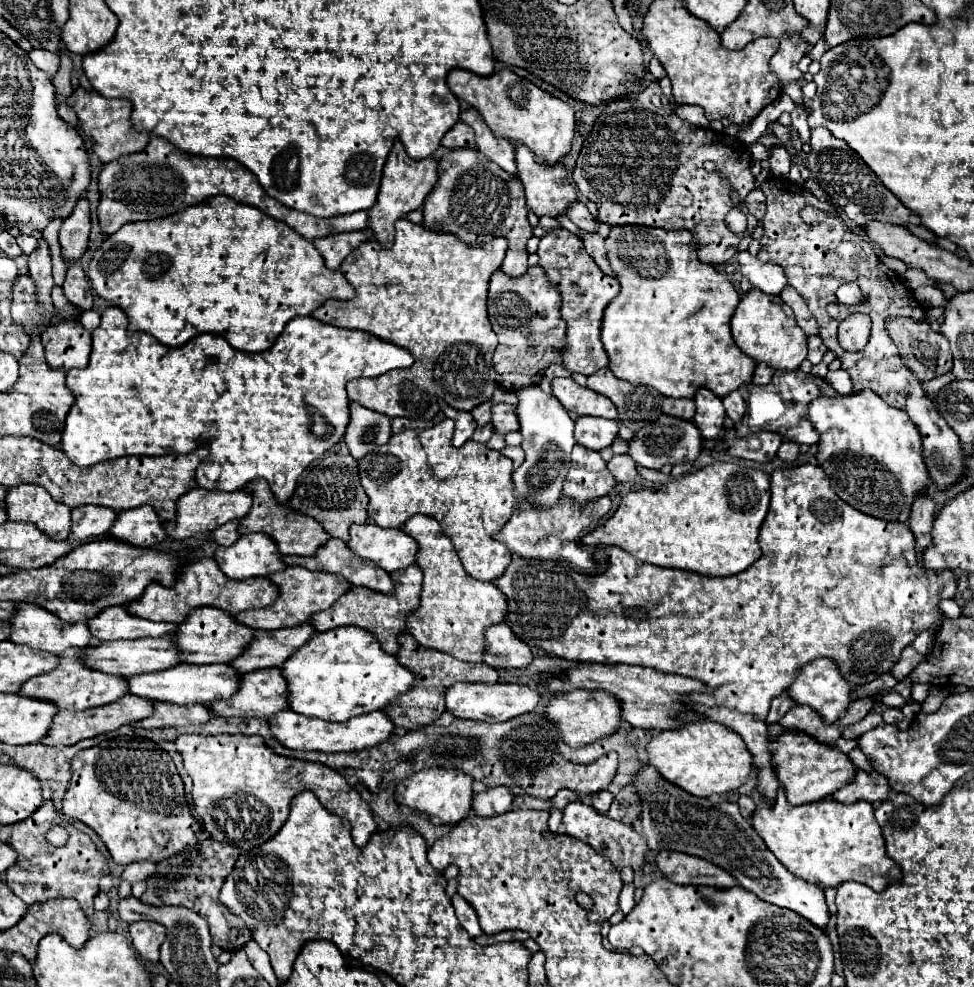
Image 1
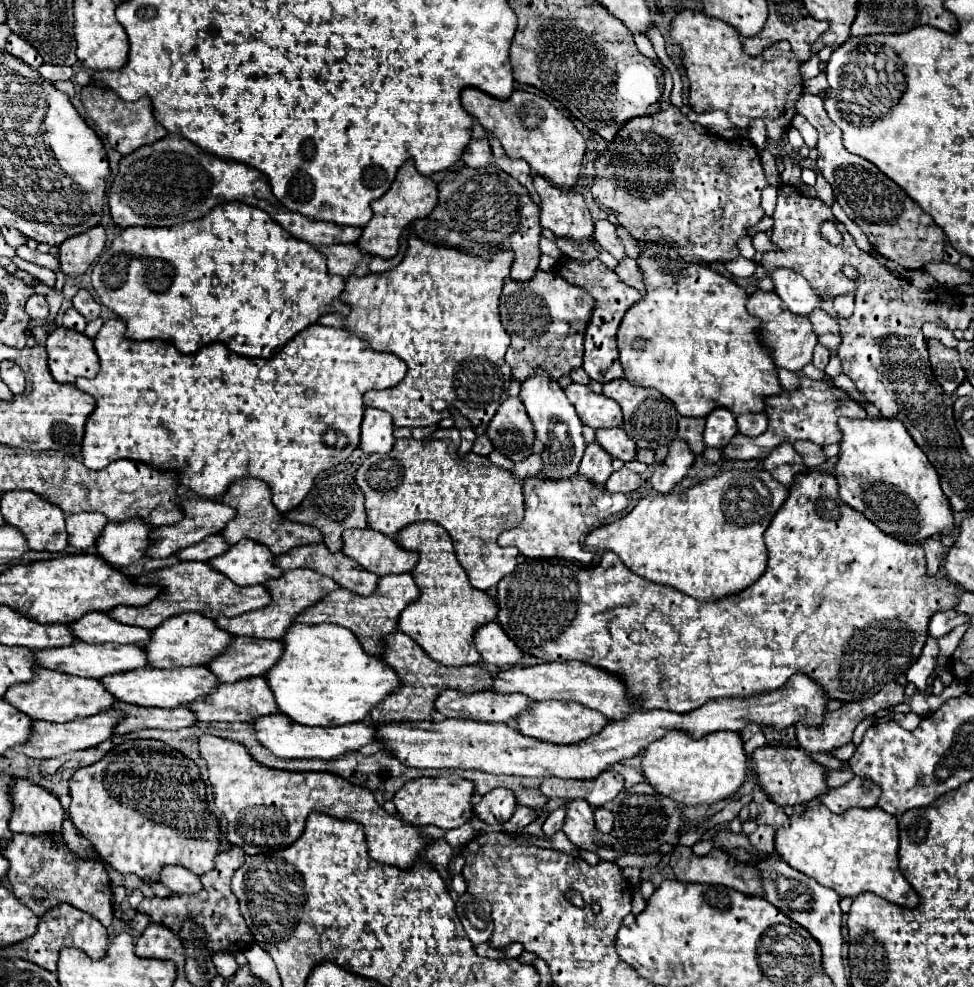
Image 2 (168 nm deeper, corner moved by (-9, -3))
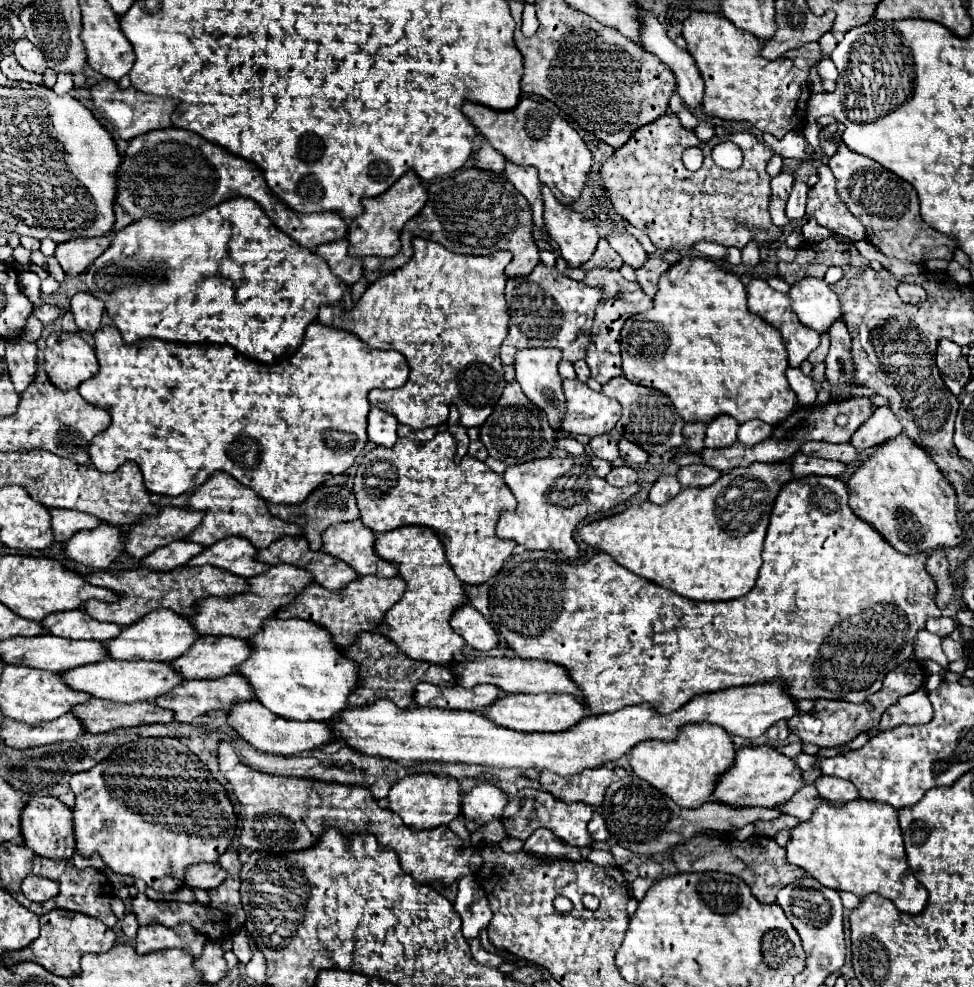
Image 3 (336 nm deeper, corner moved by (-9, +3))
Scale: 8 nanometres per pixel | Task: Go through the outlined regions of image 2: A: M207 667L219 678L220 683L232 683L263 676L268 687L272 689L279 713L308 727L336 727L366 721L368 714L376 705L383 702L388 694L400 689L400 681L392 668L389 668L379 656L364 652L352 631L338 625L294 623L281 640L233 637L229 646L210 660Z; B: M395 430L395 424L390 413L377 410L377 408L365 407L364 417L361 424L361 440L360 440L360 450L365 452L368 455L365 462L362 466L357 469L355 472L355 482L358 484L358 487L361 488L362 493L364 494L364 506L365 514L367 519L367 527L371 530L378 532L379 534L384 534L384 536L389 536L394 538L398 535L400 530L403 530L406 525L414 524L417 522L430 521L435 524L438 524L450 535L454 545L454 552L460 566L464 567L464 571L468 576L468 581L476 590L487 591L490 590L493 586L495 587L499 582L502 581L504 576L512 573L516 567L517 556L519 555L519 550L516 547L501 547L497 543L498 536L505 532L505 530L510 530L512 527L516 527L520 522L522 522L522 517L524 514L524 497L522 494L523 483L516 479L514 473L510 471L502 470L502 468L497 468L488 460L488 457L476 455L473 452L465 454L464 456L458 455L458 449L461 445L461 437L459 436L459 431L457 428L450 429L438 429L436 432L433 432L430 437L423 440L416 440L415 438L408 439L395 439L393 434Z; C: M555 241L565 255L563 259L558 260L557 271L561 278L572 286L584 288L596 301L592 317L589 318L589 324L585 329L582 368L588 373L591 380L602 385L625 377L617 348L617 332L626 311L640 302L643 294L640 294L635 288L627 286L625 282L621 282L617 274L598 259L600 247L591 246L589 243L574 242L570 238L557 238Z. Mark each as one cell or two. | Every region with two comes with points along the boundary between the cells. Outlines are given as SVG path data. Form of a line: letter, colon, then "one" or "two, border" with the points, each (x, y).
A: two, border (281, 640), (281, 654), (275, 663), (262, 675)
B: two, border (395, 439), (387, 453), (370, 453), (368, 455)
C: two, border (565, 257), (567, 256), (580, 262), (597, 259)

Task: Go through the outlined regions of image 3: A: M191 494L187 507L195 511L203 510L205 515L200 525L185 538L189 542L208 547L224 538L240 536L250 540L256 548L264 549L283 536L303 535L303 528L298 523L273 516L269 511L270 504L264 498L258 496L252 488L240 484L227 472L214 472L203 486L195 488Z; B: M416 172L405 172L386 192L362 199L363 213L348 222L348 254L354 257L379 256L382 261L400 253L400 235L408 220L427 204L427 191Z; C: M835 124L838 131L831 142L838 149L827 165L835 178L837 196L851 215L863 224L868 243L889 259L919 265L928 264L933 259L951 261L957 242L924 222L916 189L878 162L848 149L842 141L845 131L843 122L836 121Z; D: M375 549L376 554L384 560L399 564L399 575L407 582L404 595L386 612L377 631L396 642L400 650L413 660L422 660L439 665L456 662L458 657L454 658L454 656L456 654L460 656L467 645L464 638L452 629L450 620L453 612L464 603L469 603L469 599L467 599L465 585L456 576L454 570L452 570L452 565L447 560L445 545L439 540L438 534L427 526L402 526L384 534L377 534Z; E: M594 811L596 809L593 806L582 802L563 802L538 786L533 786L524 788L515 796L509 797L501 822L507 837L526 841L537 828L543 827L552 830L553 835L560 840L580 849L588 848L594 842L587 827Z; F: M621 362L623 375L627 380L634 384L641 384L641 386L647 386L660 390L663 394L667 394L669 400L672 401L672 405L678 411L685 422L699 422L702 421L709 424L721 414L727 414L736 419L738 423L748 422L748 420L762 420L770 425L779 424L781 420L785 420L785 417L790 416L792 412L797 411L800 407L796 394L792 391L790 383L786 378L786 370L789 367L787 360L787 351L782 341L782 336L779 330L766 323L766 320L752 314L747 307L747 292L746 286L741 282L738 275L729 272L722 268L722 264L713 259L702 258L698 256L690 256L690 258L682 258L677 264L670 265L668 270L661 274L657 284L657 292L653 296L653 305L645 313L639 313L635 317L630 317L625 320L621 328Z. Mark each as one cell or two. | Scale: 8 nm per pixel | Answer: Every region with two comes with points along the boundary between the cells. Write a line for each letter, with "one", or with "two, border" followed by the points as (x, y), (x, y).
A: one
B: one
C: one
D: one
E: one
F: one

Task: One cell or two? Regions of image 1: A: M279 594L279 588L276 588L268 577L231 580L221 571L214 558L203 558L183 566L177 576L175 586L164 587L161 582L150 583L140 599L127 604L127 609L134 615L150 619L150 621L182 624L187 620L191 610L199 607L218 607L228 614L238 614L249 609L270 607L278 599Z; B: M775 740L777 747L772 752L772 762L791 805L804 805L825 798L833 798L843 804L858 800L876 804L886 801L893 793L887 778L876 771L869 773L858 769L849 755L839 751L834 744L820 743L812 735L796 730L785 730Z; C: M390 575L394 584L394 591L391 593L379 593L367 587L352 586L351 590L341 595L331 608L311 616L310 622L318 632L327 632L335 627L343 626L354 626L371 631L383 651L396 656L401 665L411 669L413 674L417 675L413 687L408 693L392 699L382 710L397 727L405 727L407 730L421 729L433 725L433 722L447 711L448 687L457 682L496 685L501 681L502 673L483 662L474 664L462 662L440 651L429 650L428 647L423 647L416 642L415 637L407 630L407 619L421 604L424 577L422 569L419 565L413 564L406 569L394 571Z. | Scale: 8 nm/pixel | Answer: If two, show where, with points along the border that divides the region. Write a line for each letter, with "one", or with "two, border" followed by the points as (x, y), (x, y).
A: one
B: two, border (858, 769), (851, 781), (839, 788), (831, 797)
C: two, border (406, 630), (397, 638), (399, 649), (396, 655)

